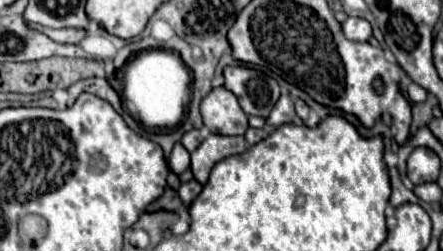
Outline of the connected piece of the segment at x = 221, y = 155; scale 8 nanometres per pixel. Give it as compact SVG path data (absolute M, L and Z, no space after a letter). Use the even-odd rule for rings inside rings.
M210 134L194 152L192 152L192 174L194 180L200 182L202 186L208 182L210 170L216 162L232 156L232 154L240 154L246 150L244 146L244 136L238 138L230 138L230 136L220 136L220 134Z

